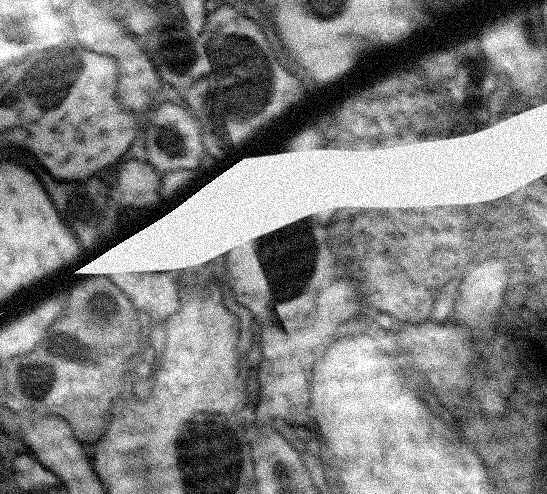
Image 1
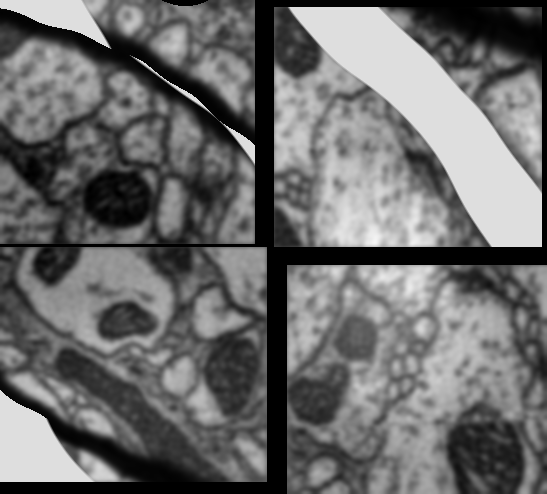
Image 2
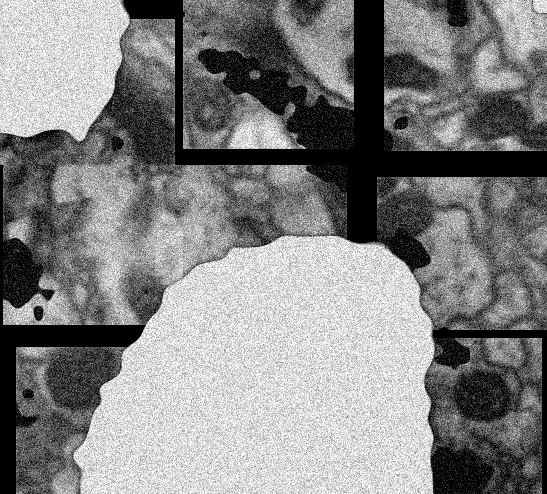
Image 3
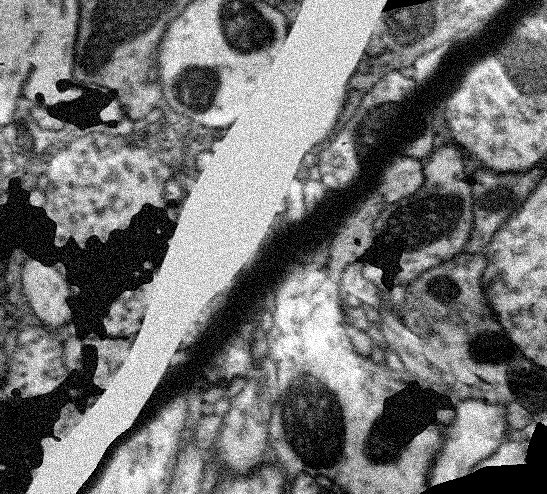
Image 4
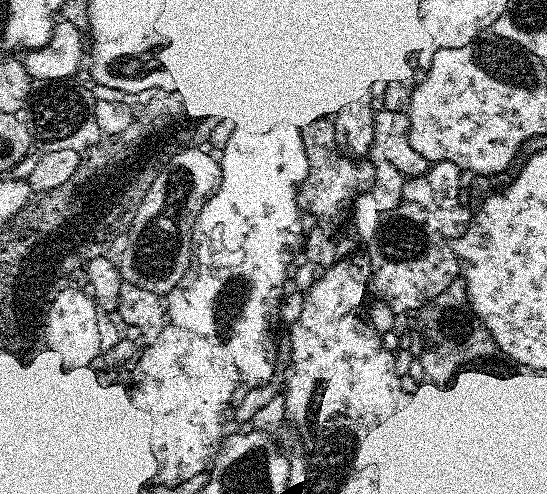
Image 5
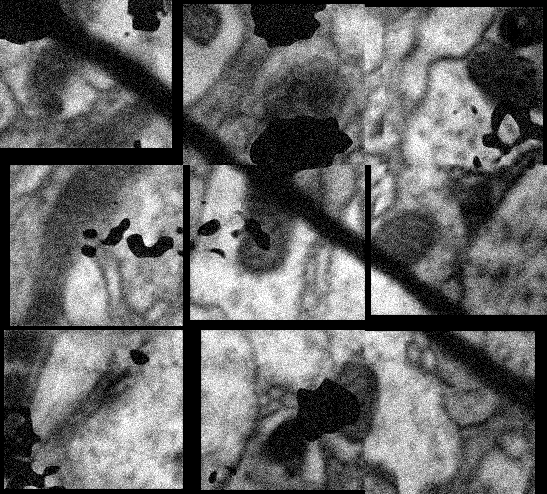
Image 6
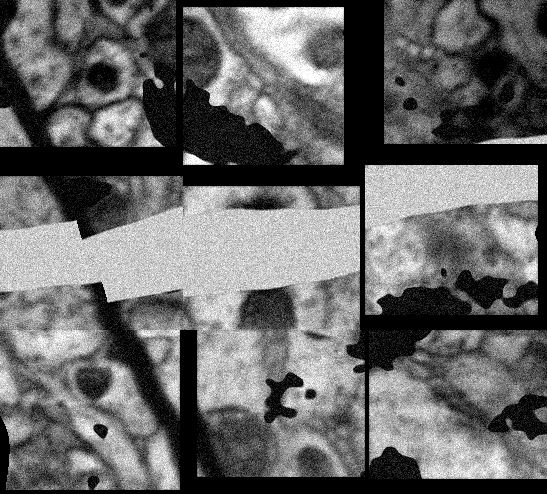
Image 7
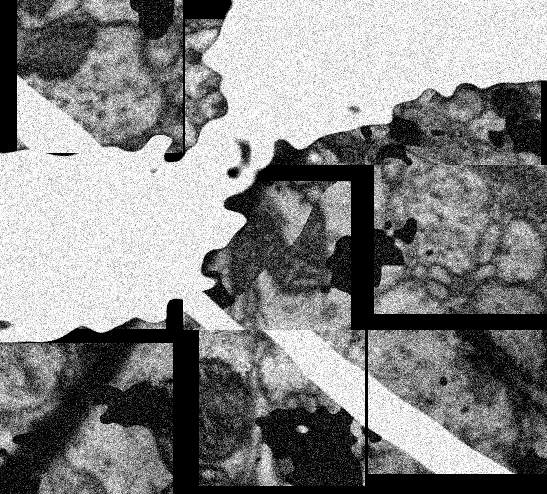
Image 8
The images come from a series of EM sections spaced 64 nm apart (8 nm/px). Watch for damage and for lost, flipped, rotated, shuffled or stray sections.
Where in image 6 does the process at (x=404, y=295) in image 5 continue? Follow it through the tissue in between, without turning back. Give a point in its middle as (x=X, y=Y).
(x=410, y=251)

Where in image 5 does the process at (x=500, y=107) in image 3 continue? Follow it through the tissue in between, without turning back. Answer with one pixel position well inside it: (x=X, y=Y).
(x=60, y=114)

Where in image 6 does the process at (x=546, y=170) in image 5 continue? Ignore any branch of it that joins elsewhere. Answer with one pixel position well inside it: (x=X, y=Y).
(x=546, y=276)

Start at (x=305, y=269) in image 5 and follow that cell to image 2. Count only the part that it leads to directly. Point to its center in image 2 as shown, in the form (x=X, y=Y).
(x=521, y=315)

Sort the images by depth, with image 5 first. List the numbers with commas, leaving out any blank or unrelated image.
5, 3, 2, 6, 8, 7, 1, 4

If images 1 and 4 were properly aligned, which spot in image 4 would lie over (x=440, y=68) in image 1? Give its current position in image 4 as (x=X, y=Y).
(x=56, y=126)

